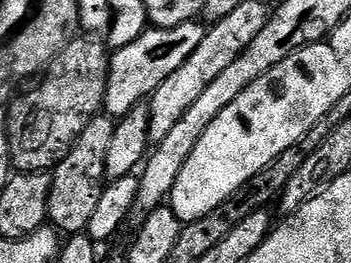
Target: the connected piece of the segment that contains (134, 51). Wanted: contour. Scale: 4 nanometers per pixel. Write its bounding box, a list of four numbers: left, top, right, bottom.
[103,20,208,119]

